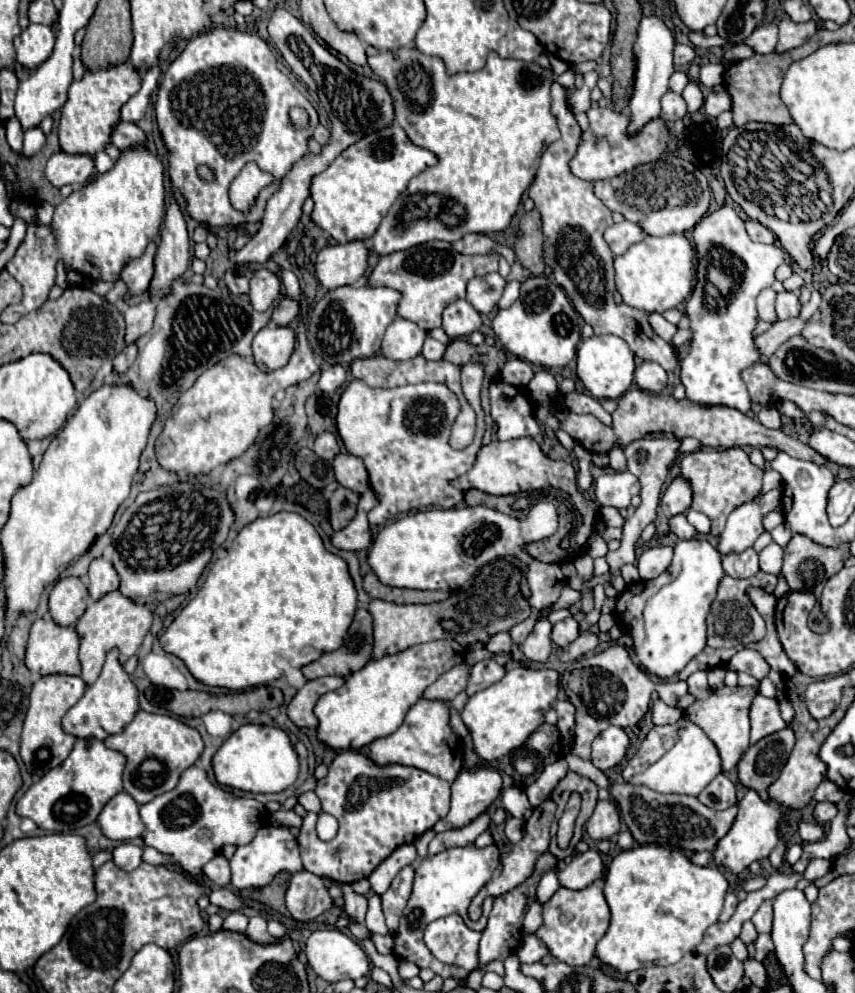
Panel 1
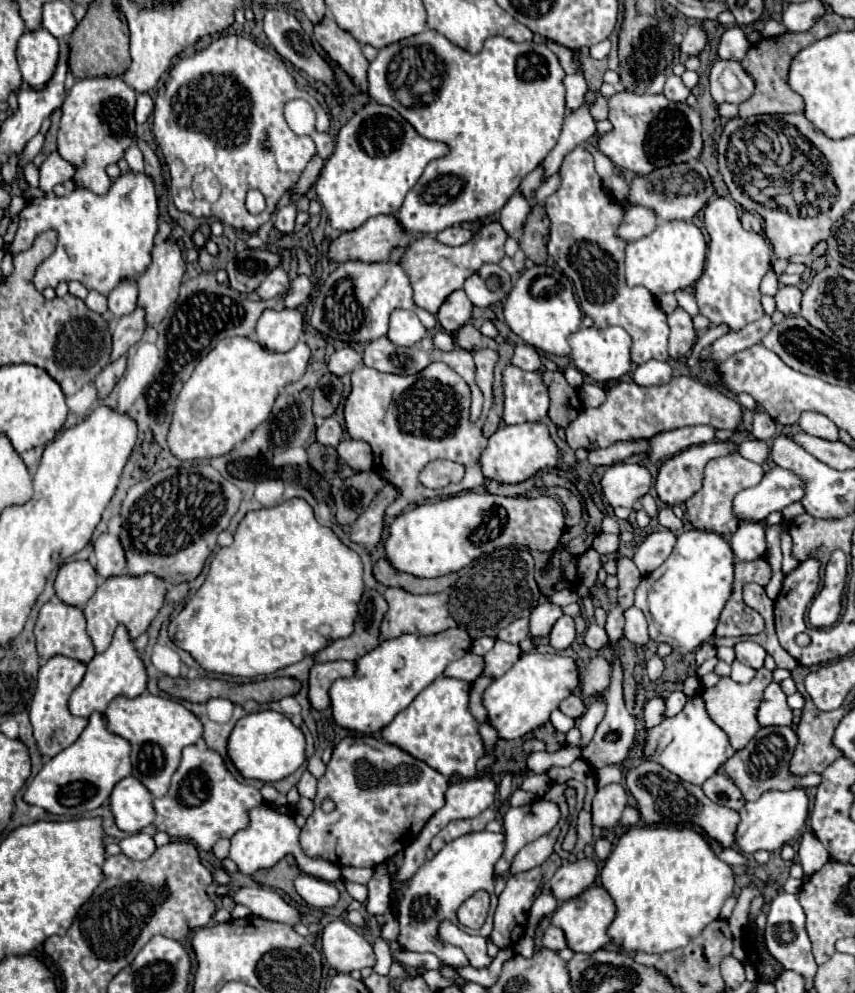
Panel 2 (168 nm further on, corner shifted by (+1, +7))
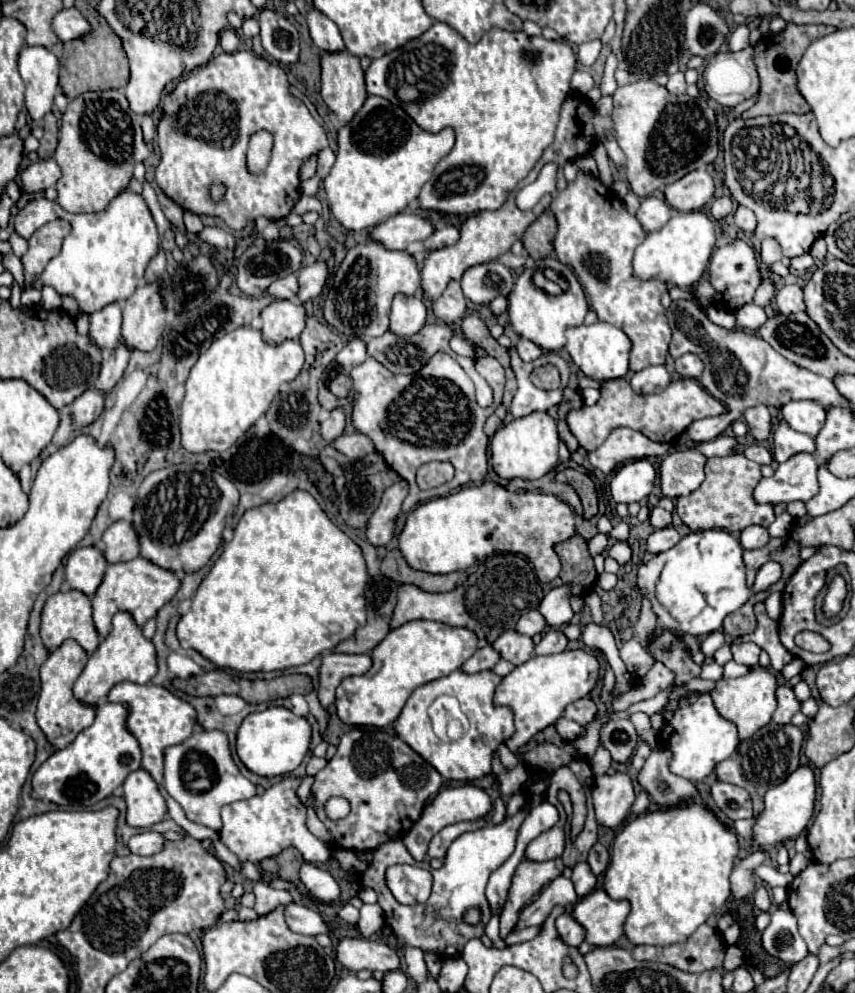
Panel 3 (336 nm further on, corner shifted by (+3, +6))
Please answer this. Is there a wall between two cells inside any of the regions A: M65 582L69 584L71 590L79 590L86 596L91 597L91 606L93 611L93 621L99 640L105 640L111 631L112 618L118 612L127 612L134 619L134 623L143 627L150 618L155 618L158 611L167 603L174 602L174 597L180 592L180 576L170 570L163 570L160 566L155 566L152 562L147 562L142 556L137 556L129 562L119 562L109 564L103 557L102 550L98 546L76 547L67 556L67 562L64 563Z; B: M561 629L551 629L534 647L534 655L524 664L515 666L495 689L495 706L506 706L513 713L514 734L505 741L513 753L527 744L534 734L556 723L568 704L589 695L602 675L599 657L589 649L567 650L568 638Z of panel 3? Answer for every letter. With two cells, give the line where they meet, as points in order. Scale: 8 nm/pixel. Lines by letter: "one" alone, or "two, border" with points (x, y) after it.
A: two, border (108, 562), (103, 571), (101, 581), (95, 592), (90, 596)
B: two, border (566, 650), (548, 654), (534, 654)

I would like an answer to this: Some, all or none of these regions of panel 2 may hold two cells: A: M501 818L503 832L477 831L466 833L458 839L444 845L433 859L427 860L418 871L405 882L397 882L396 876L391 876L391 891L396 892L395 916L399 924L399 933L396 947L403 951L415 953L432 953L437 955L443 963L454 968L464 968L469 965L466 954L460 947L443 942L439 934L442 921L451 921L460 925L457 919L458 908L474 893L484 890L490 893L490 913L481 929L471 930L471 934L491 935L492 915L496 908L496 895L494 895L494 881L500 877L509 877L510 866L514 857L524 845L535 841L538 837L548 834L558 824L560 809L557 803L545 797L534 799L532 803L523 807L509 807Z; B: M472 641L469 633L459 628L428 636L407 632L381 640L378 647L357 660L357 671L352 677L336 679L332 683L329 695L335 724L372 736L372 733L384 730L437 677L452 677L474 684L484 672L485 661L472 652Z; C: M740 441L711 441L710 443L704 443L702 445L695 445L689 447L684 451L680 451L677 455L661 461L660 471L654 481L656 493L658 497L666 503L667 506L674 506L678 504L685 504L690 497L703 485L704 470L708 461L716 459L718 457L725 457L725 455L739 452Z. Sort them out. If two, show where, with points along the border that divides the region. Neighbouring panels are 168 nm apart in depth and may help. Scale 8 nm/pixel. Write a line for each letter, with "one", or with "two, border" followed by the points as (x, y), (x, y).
A: two, border (503, 832), (504, 850), (493, 866), (492, 878), (494, 880)
B: two, border (470, 650), (460, 658), (450, 662), (445, 667), (443, 675)
C: one

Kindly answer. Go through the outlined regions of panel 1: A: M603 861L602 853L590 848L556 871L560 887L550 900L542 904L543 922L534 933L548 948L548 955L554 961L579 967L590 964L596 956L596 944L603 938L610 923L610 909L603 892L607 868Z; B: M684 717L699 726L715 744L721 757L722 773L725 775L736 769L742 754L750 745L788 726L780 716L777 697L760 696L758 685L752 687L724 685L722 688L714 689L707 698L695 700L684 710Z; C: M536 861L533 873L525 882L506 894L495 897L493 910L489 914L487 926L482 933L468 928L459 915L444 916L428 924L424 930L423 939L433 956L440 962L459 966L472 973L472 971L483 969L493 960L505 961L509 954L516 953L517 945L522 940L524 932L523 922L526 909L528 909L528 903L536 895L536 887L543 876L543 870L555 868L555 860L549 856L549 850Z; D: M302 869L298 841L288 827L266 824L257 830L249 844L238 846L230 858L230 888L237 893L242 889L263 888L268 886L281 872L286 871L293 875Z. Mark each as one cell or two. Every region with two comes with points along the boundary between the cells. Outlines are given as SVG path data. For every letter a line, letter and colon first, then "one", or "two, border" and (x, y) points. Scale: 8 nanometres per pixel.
A: two, border (603, 877), (595, 879), (580, 889), (571, 889), (564, 885), (560, 886)
B: two, border (757, 692), (750, 701), (748, 712), (750, 744)
C: two, border (482, 933), (477, 942), (478, 968)
D: one

